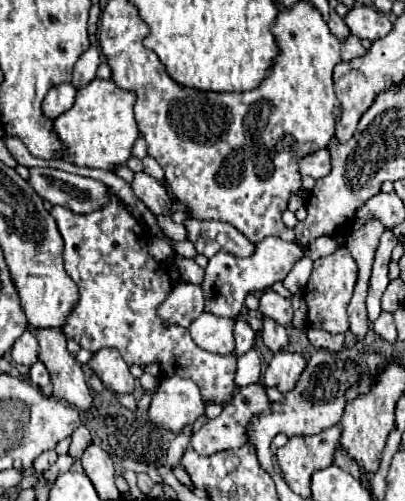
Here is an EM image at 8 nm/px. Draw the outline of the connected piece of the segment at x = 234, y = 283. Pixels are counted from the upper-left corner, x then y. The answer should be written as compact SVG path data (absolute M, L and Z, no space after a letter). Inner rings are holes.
M267 237L261 243L257 243L257 251L251 257L237 257L237 255L229 255L229 253L220 251L209 259L201 284L204 297L207 297L205 311L211 311L223 317L235 317L243 307L245 295L261 293L269 289L273 283L283 281L301 257L303 257L303 249L297 243L289 243L277 237ZM210 287L213 288L211 294Z

